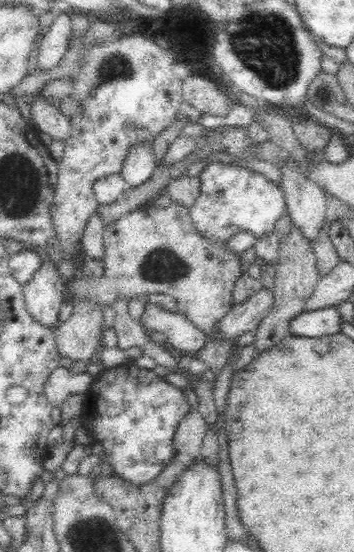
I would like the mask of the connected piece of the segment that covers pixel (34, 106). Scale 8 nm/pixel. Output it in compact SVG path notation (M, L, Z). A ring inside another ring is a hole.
M37 95L31 104L31 114L33 124L40 132L47 133L53 140L62 141L63 143L69 135L69 117L65 116L57 106L50 104L47 98Z

